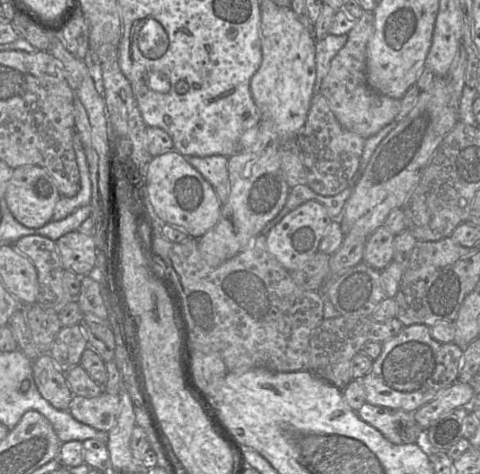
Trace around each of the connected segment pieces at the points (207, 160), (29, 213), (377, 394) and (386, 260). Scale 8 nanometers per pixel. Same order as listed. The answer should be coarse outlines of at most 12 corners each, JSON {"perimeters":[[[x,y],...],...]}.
{"perimeters":[[[228,157],[186,158],[211,184],[223,207],[229,195]],[[39,166],[13,170],[2,203],[22,225],[52,221],[64,197]],[[413,324],[382,343],[366,403],[414,412],[453,385],[463,349]],[[386,227],[366,240],[362,262],[382,271],[393,261]]]}

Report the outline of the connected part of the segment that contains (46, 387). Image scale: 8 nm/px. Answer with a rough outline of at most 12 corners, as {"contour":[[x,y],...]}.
{"contour":[[48,353],[33,361],[33,382],[54,408],[67,410],[74,394]]}

